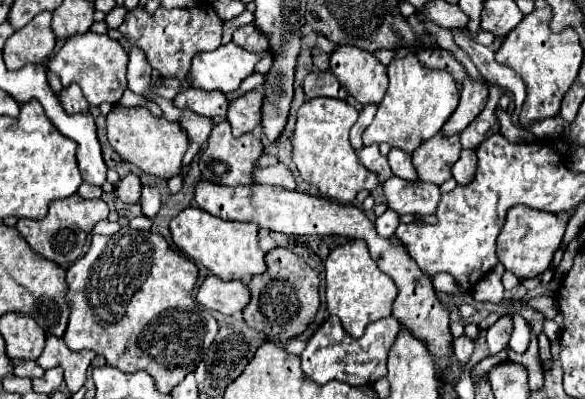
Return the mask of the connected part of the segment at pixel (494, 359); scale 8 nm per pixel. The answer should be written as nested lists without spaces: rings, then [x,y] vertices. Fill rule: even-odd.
[[[505,346],[501,352],[494,356],[489,356],[477,365],[475,365],[473,368],[470,370],[470,375],[471,377],[474,376],[483,376],[486,375],[486,373],[489,371],[489,369],[500,362],[503,362],[508,359],[508,351],[509,351],[509,346]]]

